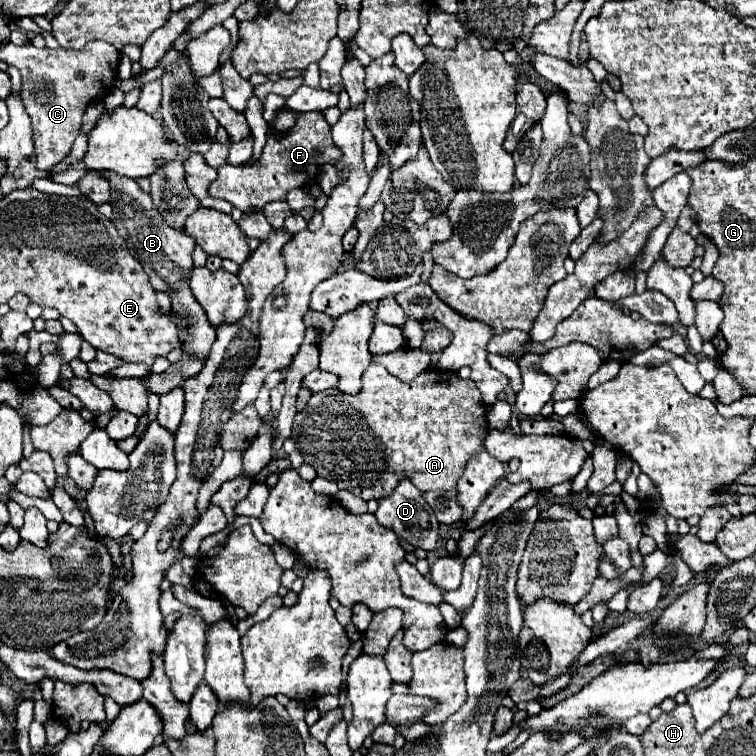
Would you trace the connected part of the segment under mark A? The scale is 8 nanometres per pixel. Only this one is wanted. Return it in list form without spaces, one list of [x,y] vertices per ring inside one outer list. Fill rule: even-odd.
[[[370,365],[362,375],[362,389],[354,395],[338,389],[312,393],[304,411],[296,413],[292,427],[292,441],[302,453],[304,461],[340,489],[356,497],[382,499],[394,491],[400,479],[412,479],[422,491],[448,491],[456,487],[468,461],[484,449],[488,435],[488,419],[482,397],[472,379],[460,379],[452,371],[428,369],[410,382],[402,382],[390,375],[382,365]]]

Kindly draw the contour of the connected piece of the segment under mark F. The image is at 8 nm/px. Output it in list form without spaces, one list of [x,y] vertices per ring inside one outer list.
[[[278,109],[274,121],[270,123],[268,141],[262,151],[262,157],[254,163],[226,163],[218,167],[218,177],[208,187],[210,197],[230,201],[242,213],[250,213],[254,209],[262,211],[264,205],[270,201],[284,201],[290,189],[304,187],[310,181],[314,181],[326,163],[338,163],[342,159],[342,151],[334,147],[330,139],[330,125],[324,119],[324,113],[298,113],[296,123],[290,129],[276,131],[274,123],[280,117],[280,113],[284,113],[284,109]]]

